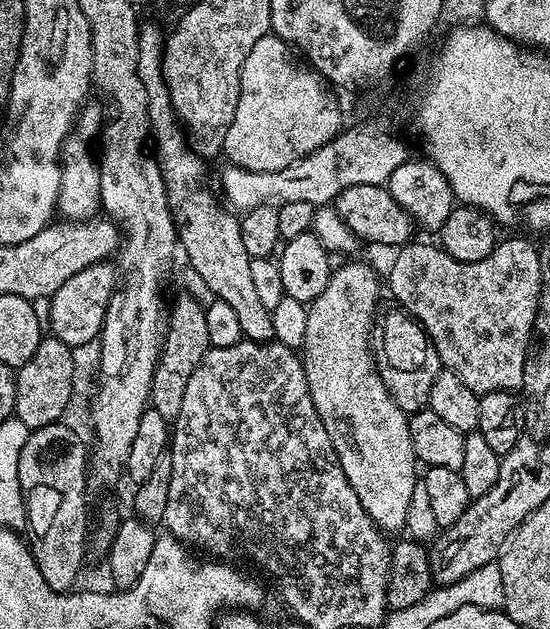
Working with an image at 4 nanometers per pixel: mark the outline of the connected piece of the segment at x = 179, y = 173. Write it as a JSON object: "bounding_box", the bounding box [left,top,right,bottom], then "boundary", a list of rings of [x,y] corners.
{"bounding_box":[137,21,274,341],"boundary":[[[142,21],[137,27],[137,32],[139,34],[137,67],[139,78],[147,88],[151,142],[152,145],[153,142],[157,145],[155,157],[163,172],[169,209],[173,211],[173,220],[177,223],[177,236],[183,258],[185,254],[190,268],[201,277],[202,284],[210,290],[213,298],[223,300],[223,304],[231,304],[232,310],[237,313],[241,333],[248,341],[274,341],[272,316],[267,308],[263,308],[263,303],[255,293],[251,281],[250,259],[247,256],[247,248],[243,248],[241,218],[232,209],[222,205],[216,193],[213,195],[209,191],[209,186],[205,183],[206,159],[193,149],[184,129],[177,121],[171,104],[163,66],[166,31],[164,29],[161,31],[153,22]]]}

